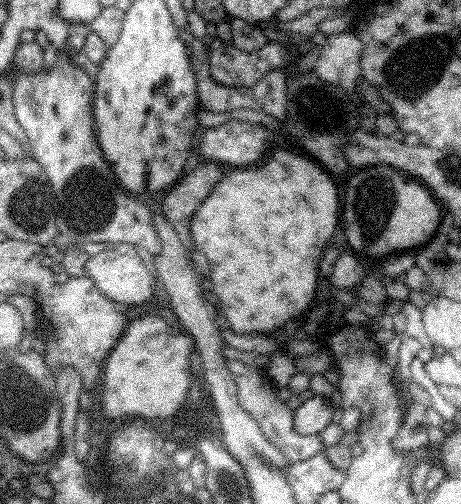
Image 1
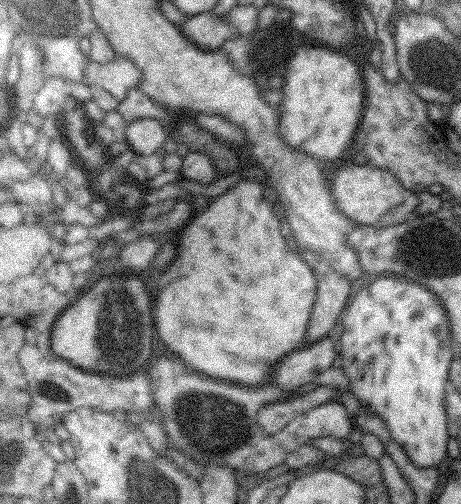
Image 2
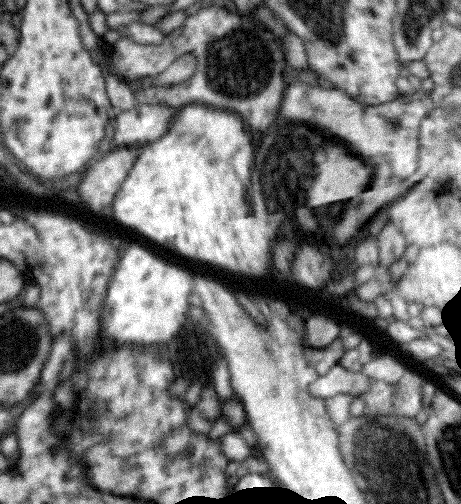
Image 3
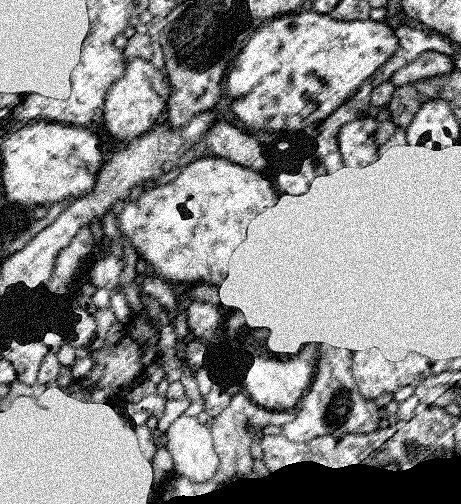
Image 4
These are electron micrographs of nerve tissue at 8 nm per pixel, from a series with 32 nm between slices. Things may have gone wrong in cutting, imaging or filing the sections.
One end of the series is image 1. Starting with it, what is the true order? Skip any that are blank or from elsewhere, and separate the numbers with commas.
1, 4, 2, 3

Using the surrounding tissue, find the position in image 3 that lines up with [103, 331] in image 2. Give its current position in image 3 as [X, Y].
[301, 183]

